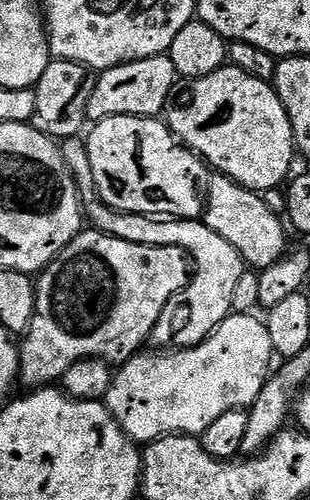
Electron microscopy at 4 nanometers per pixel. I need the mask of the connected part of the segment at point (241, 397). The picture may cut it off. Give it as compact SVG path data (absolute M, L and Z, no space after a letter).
M231 313L219 325L215 333L209 335L199 346L174 352L140 352L129 361L122 363L114 371L111 387L105 399L105 405L111 415L119 421L119 427L136 443L154 442L167 434L190 434L202 436L205 428L230 410L250 408L261 396L261 388L267 383L272 373L271 358L273 351L267 323L262 317L255 318L254 313Z

